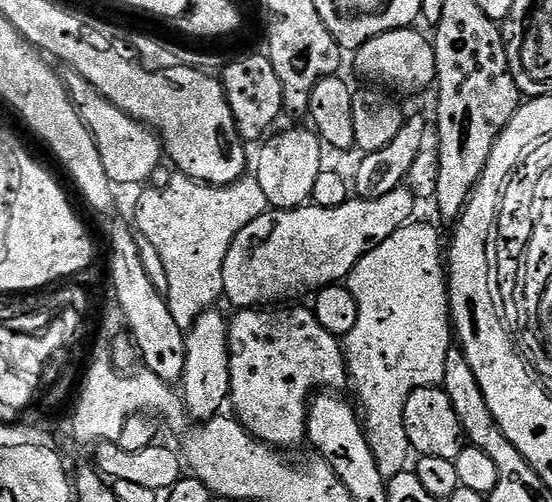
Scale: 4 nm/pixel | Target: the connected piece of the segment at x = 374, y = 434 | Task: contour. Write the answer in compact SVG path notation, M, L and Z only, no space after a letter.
M416 223L405 224L390 234L386 242L367 252L346 278L346 287L354 294L354 302L358 302L358 326L343 337L344 361L348 363L350 384L353 389L356 387L362 412L364 407L362 423L374 450L374 458L386 478L405 471L414 456L404 417L410 394L414 394L414 390L443 385L446 354L454 347L446 260L442 252L440 256L440 236L430 225Z

